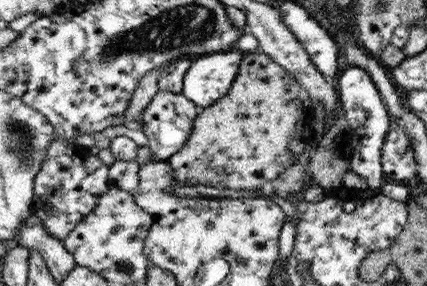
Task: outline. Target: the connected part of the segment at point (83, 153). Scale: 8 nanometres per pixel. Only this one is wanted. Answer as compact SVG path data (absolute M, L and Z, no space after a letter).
M55 138L50 143L46 161L35 179L33 213L40 219L46 232L55 239L62 240L67 237L98 205L99 198L105 195L113 185L109 178L109 167L97 155L92 155L89 148L70 144L68 141Z

